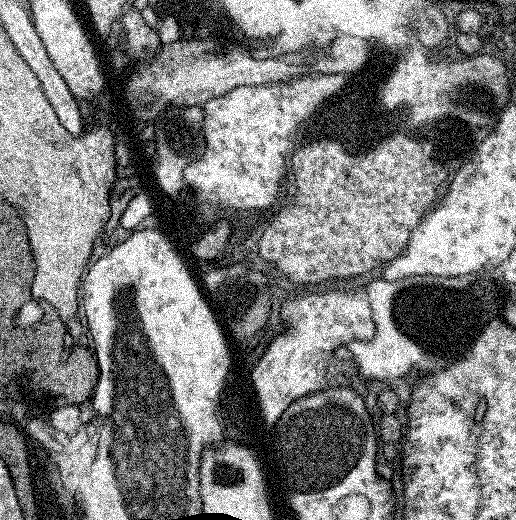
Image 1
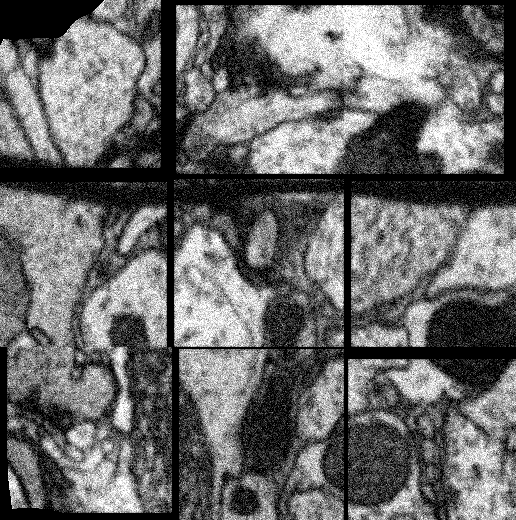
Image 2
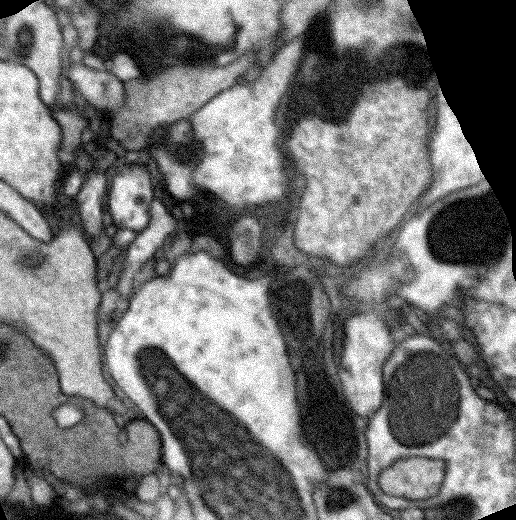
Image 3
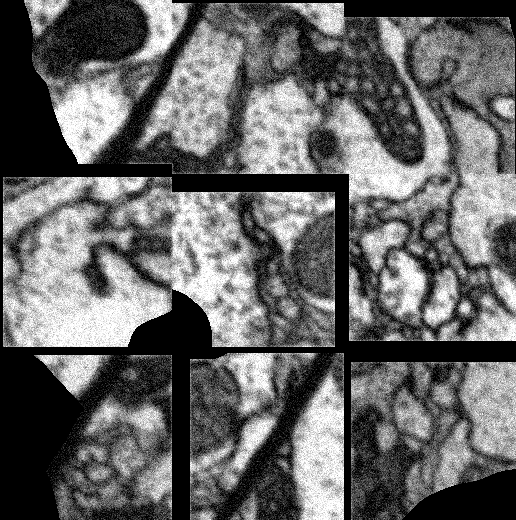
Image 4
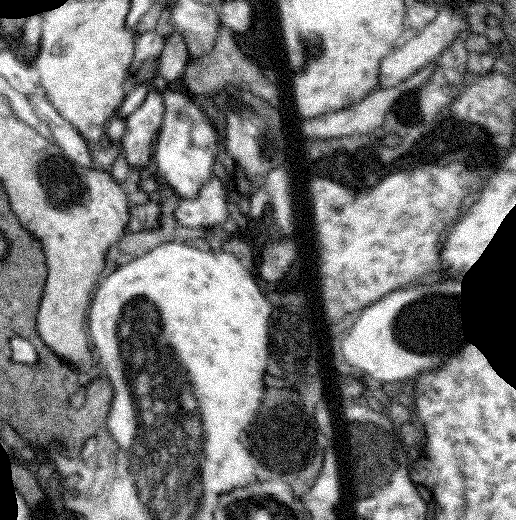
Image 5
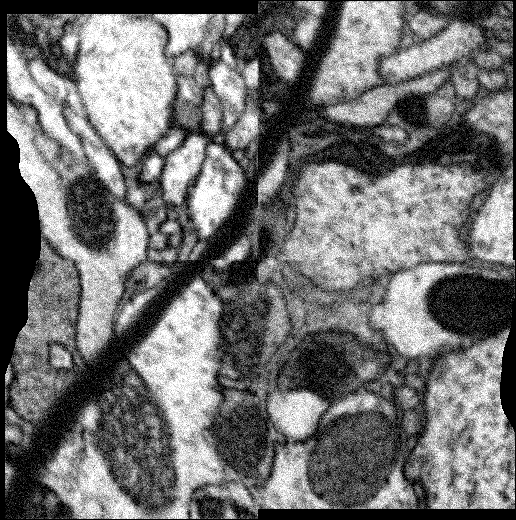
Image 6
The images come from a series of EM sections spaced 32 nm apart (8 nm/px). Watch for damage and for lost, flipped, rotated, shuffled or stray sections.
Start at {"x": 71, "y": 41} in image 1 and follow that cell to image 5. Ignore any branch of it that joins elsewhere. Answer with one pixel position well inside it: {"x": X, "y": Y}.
{"x": 82, "y": 60}

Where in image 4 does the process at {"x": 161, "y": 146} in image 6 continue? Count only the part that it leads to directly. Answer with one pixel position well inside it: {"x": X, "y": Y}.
{"x": 445, "y": 331}

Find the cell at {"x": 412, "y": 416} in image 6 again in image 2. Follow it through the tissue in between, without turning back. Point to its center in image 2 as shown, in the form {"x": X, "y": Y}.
{"x": 431, "y": 452}

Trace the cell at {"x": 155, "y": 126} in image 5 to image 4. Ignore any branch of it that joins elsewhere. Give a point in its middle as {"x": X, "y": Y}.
{"x": 439, "y": 309}

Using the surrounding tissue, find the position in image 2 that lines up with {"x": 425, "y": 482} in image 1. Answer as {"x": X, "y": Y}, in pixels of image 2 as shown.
{"x": 466, "y": 509}

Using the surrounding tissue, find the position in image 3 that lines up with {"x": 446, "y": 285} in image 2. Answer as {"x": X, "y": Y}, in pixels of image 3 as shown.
{"x": 433, "y": 201}

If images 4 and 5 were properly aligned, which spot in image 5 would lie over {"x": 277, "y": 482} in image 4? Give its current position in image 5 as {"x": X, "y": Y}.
{"x": 286, "y": 355}

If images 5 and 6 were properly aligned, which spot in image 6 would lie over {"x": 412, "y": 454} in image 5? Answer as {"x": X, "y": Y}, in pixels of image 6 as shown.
{"x": 410, "y": 446}

